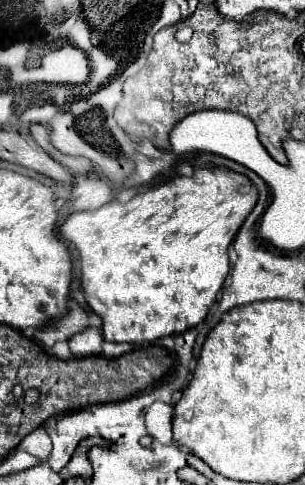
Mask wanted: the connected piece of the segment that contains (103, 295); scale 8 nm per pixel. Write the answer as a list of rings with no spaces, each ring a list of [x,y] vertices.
[[[226,167],[196,168],[192,176],[177,176],[172,181],[160,185],[160,187],[150,187],[150,189],[146,189],[142,193],[136,193],[126,203],[120,203],[120,201],[114,199],[114,201],[102,205],[100,209],[68,215],[64,219],[64,223],[58,227],[58,233],[66,243],[76,247],[76,251],[80,255],[82,291],[84,291],[86,303],[92,307],[92,311],[102,317],[102,337],[104,337],[104,341],[148,343],[148,341],[154,341],[154,339],[160,339],[160,337],[166,337],[166,335],[178,335],[178,333],[184,333],[190,327],[196,327],[206,317],[206,313],[212,307],[212,303],[216,301],[216,293],[220,291],[220,287],[222,287],[222,283],[224,283],[224,279],[226,279],[226,275],[230,271],[228,245],[236,237],[236,233],[242,227],[242,223],[248,217],[248,213],[254,209],[256,199],[258,199],[258,191],[256,191],[256,187],[252,185],[252,181],[246,175],[236,173],[232,169],[226,169]]]

